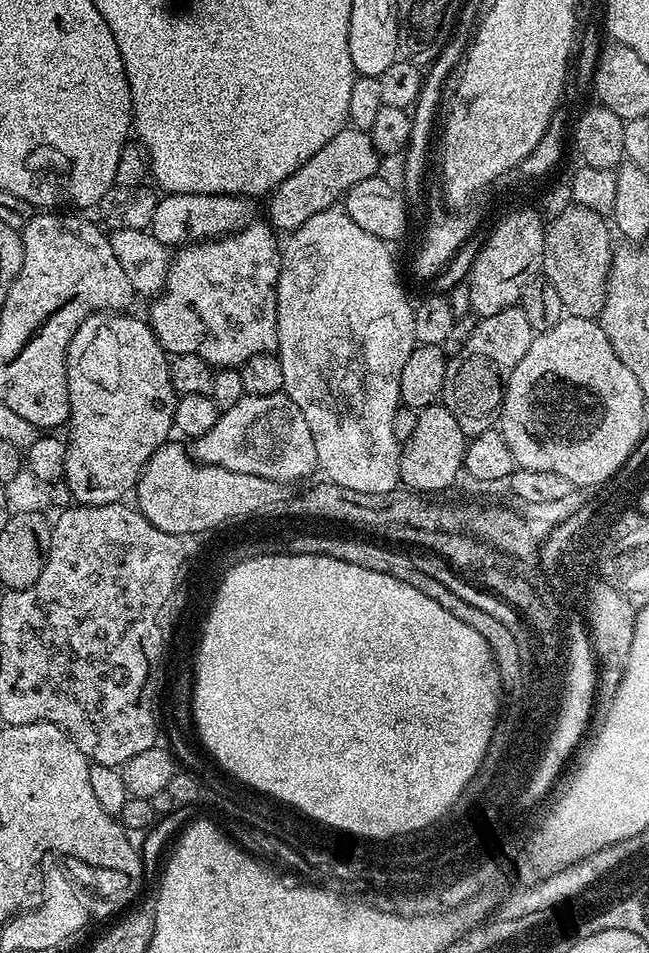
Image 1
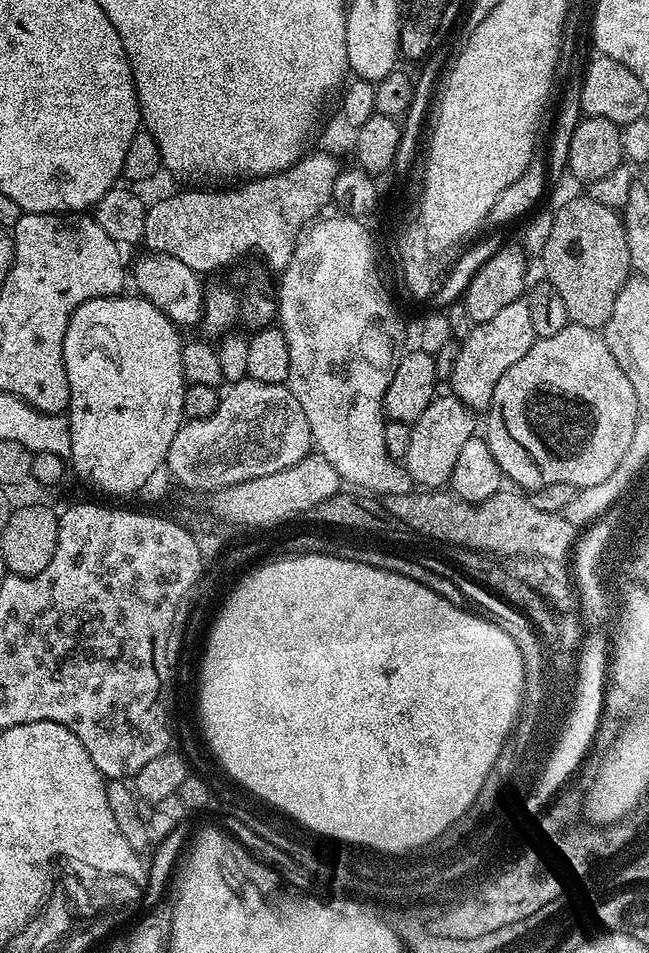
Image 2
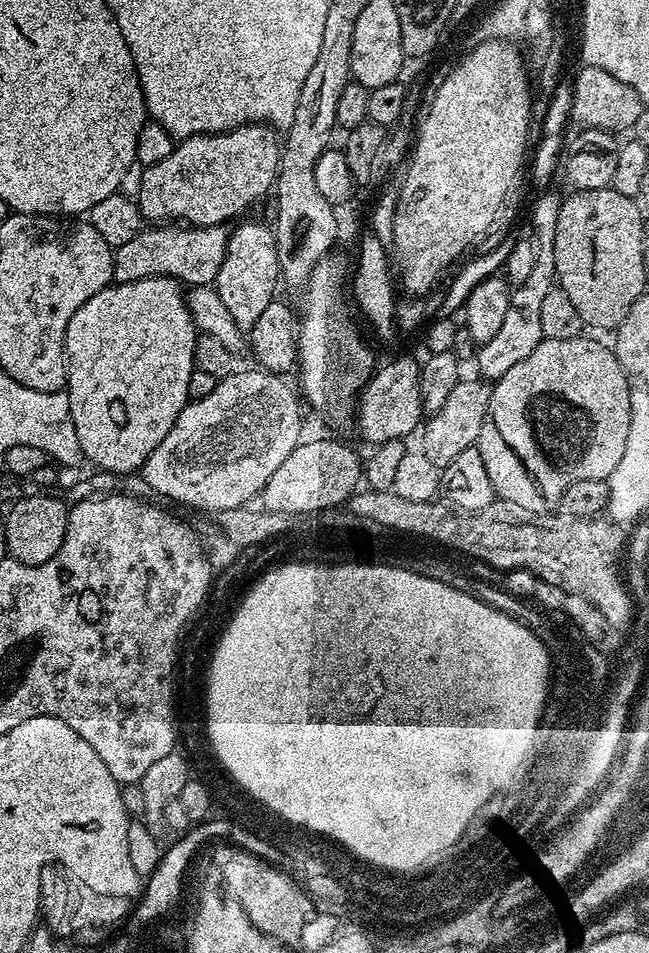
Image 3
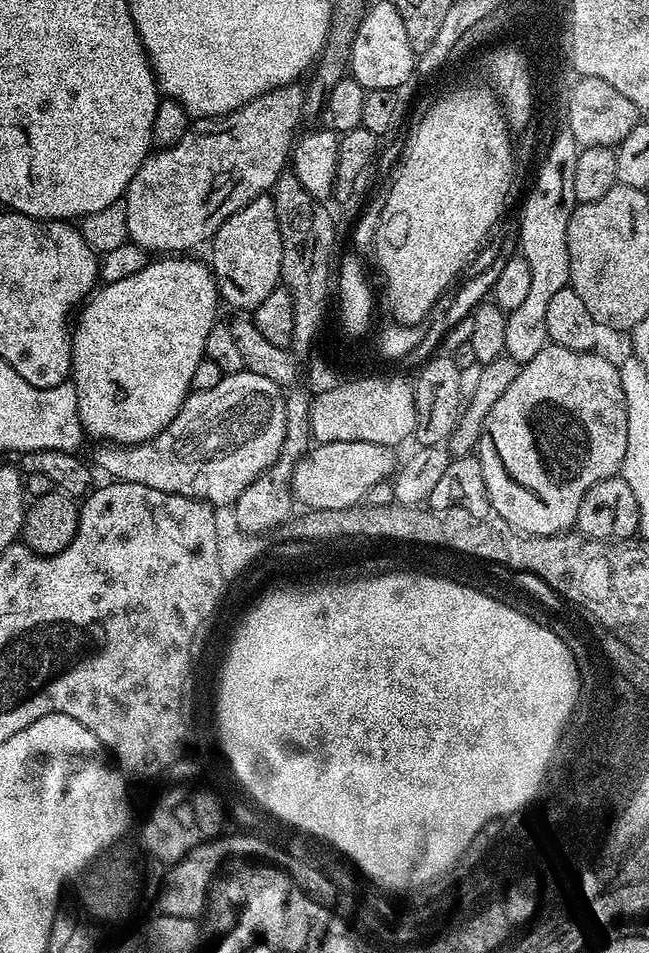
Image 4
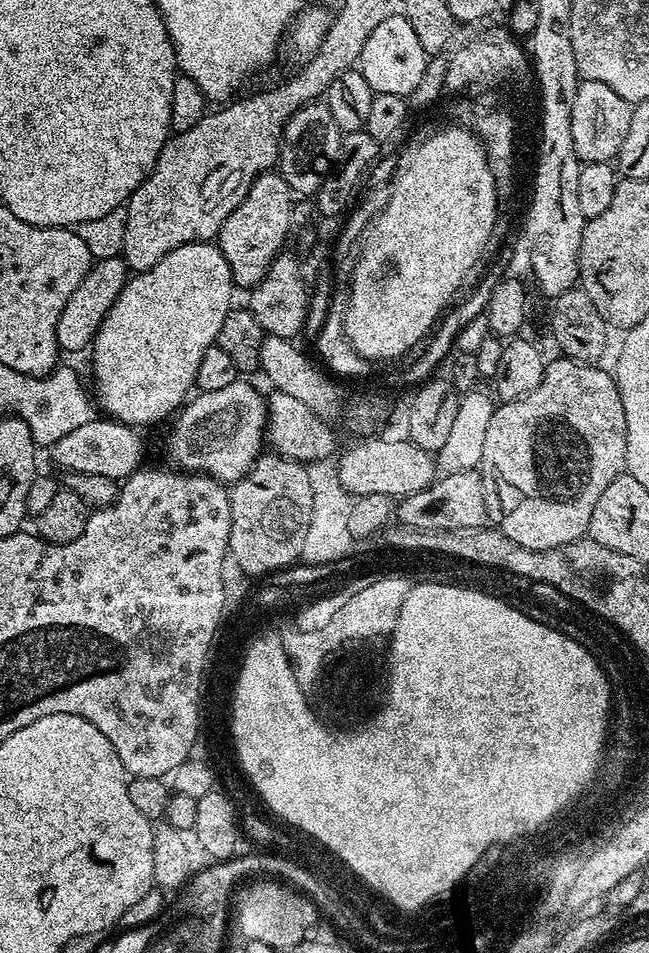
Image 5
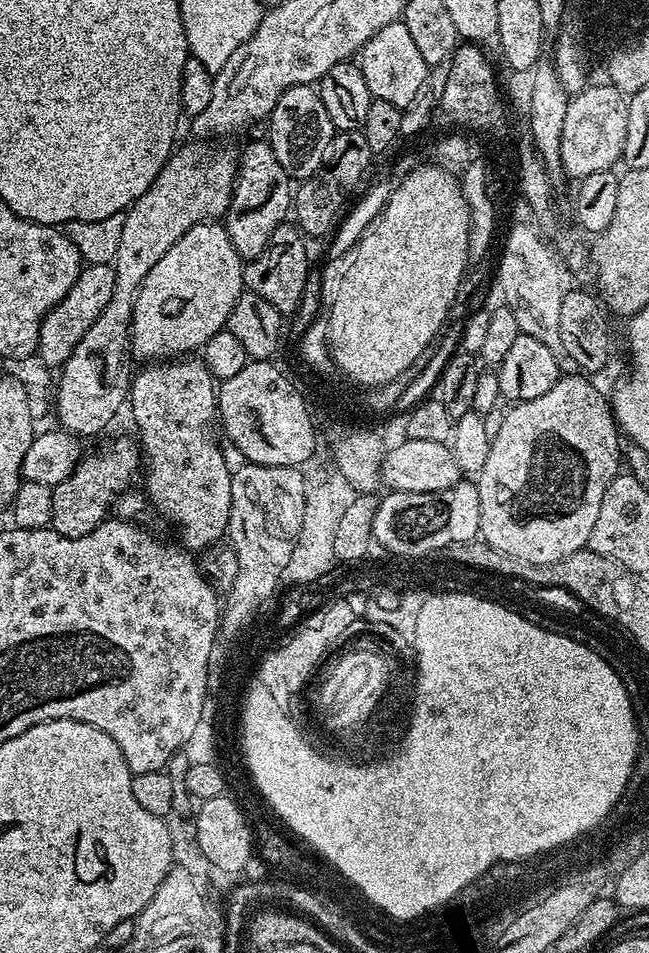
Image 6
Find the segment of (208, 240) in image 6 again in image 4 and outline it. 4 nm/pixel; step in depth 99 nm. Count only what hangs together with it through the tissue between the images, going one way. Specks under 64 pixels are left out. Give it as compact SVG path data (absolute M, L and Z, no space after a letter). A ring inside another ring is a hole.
M192 258L153 259L145 268L138 270L138 274L130 274L130 278L118 278L117 280L107 281L107 283L103 285L104 289L101 287L99 291L79 309L79 312L81 311L80 321L78 321L77 324L75 321L74 331L71 333L72 371L70 373L70 383L76 387L80 424L91 439L93 436L94 439L100 440L96 442L107 442L112 446L131 446L134 444L148 443L148 441L153 440L159 432L166 430L166 426L170 426L170 422L174 422L178 410L184 404L184 400L187 396L192 392L194 366L198 366L198 362L205 359L204 347L206 346L206 338L210 334L210 330L213 326L218 322L218 316L216 316L218 293L216 291L216 278L212 275L211 267L209 267L207 263L199 264L196 260L188 259Z

